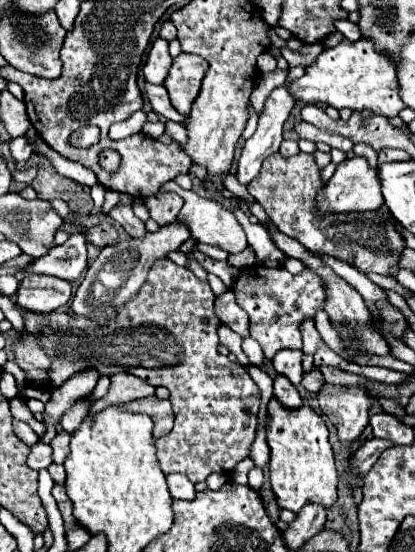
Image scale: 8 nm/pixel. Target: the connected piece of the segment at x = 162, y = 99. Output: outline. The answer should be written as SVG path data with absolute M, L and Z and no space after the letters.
M145 83L145 93L147 93L147 99L153 107L155 113L163 115L165 119L171 119L171 121L177 121L183 125L185 121L185 115L177 113L171 103L169 103L169 95L167 95L167 89L163 85L153 85L153 83Z

